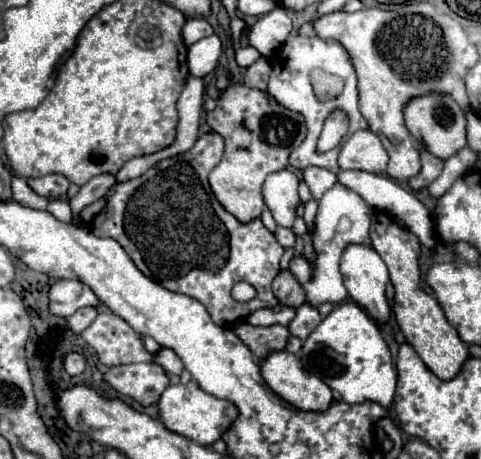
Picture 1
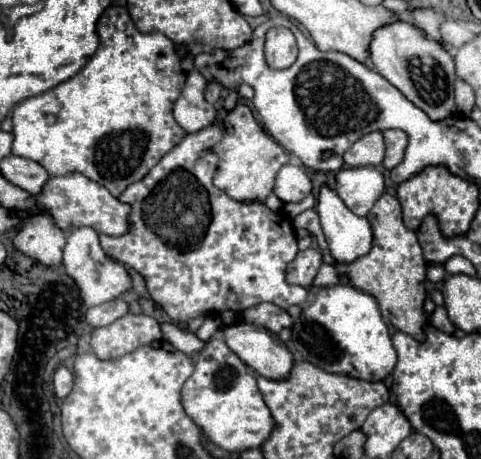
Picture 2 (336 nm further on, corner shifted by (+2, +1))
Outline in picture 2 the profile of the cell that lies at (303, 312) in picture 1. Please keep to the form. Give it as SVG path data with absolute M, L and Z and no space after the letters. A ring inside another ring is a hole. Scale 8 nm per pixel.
M262 302L260 306L252 306L252 310L244 310L242 318L246 322L262 326L262 328L274 332L274 334L278 334L280 330L292 326L290 314L286 310L282 310L280 306L270 304L270 302Z

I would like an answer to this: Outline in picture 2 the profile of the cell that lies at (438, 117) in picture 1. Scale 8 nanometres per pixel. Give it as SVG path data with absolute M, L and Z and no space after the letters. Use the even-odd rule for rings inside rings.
M396 20L388 26L380 26L378 30L374 30L368 50L374 68L410 102L422 108L432 120L442 120L456 112L454 58L444 46L440 46L440 42L432 42L420 28L412 26L410 22Z

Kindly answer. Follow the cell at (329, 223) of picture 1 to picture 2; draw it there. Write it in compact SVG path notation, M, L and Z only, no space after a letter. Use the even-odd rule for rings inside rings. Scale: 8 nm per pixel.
M344 168L336 174L336 192L354 214L366 216L384 194L384 176L376 168Z

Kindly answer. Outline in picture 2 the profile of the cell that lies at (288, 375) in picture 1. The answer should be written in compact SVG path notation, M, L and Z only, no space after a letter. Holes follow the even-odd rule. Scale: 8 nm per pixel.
M240 322L222 328L228 348L238 354L256 374L272 380L282 380L292 368L292 354L278 342L272 332L262 326Z

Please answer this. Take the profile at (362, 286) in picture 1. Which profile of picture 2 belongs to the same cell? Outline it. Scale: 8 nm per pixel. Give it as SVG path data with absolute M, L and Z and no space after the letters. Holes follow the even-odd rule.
M328 184L320 186L316 212L320 216L322 232L326 236L326 242L328 242L328 248L330 248L330 254L332 254L334 260L338 260L338 262L354 262L356 258L368 254L368 250L372 248L372 228L370 228L370 222L366 218L362 218L362 216L352 214L352 210L348 210L348 206L344 206L342 198Z

